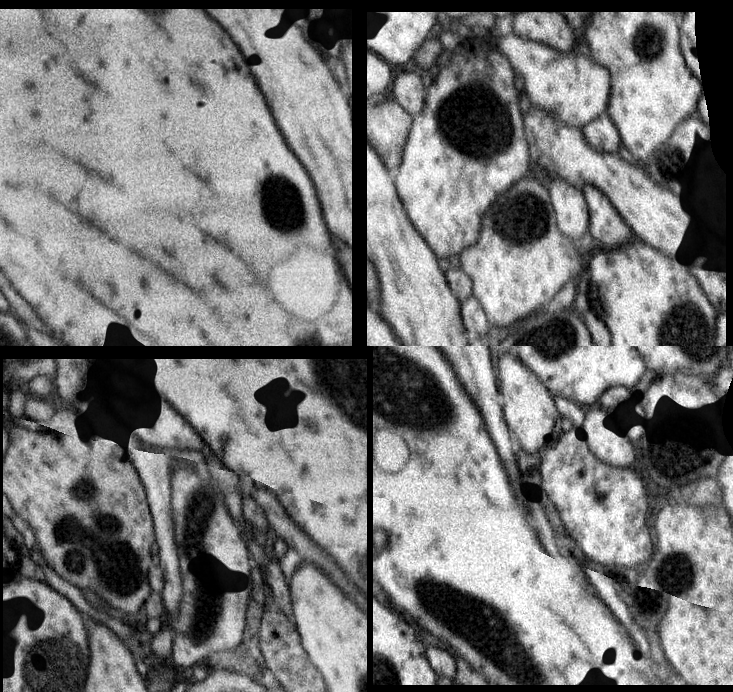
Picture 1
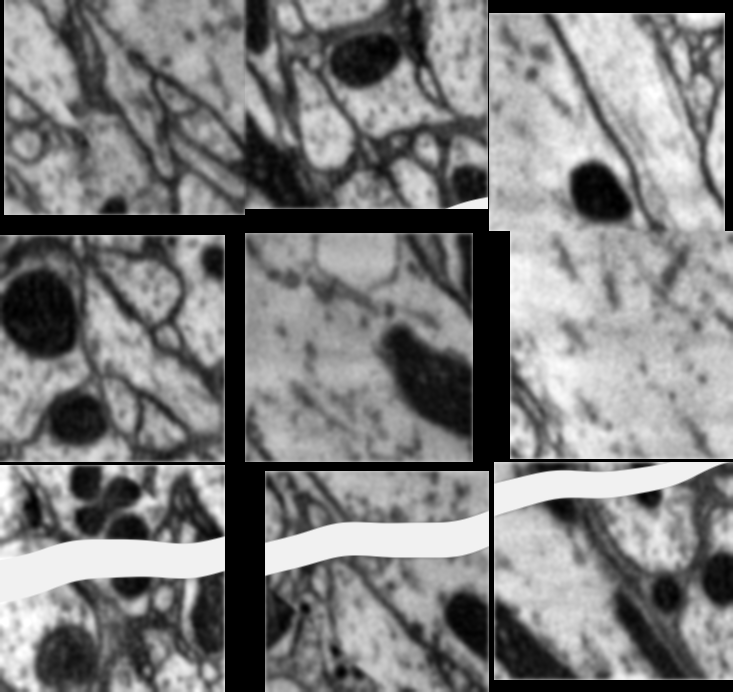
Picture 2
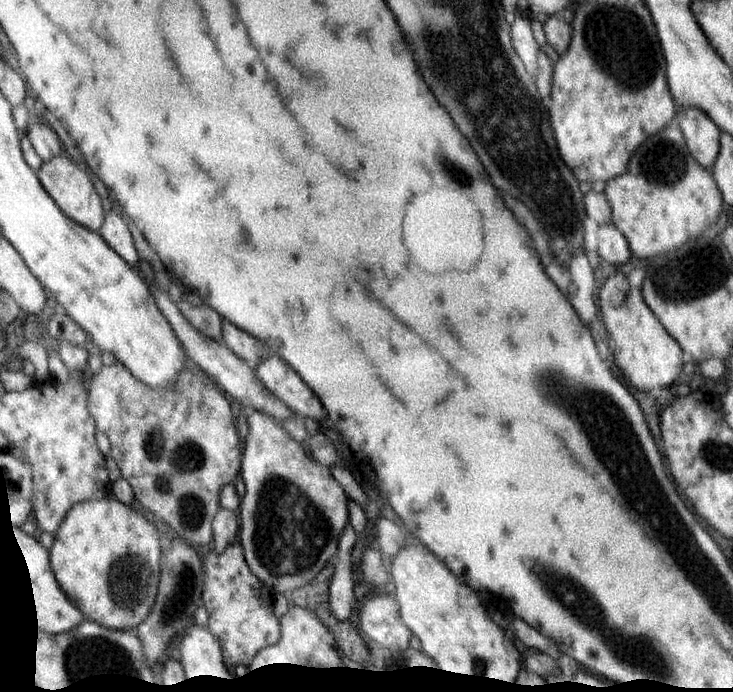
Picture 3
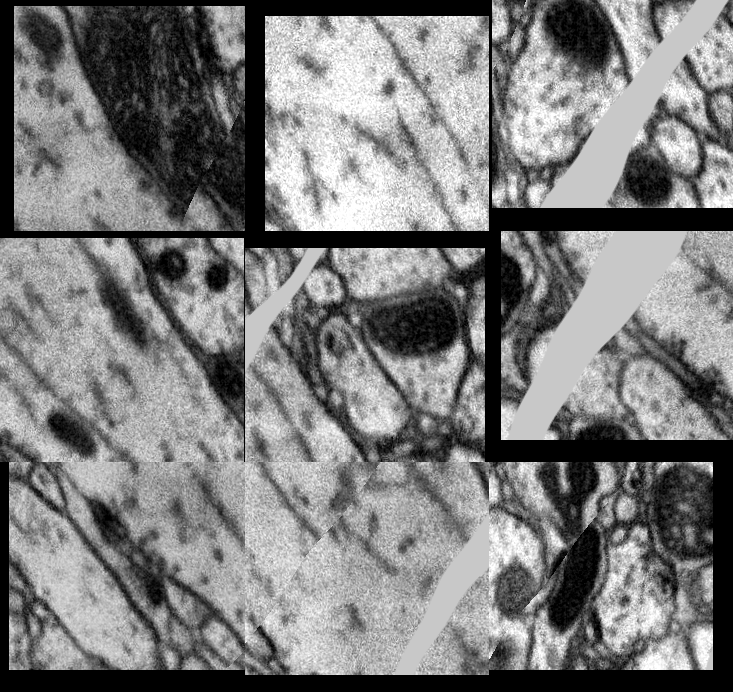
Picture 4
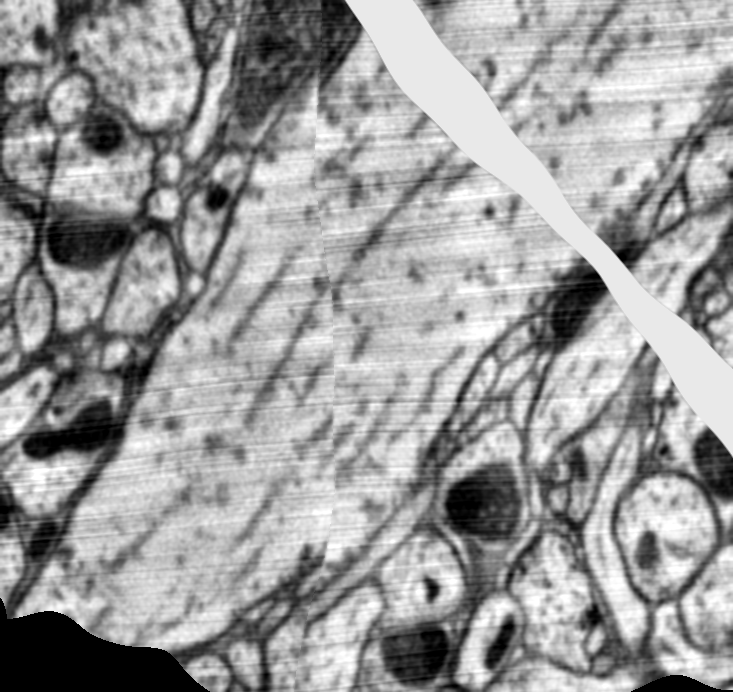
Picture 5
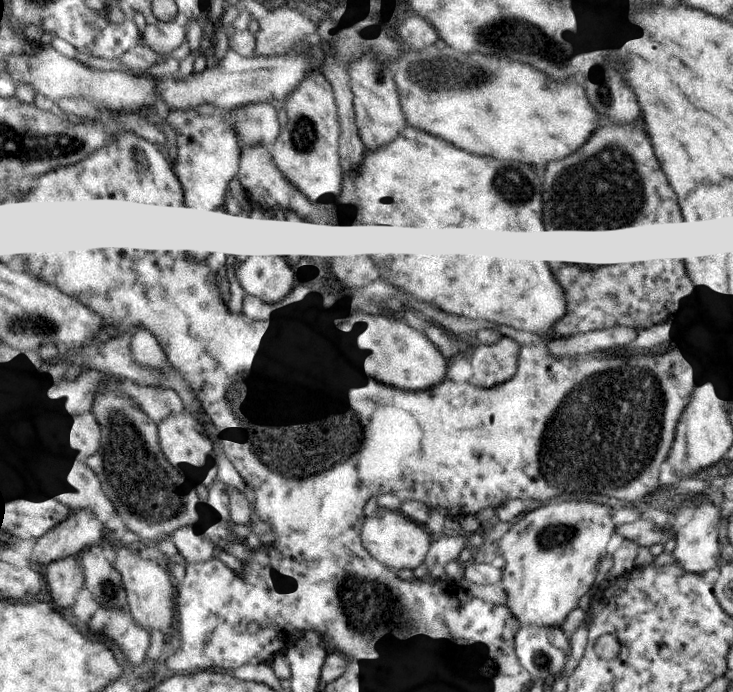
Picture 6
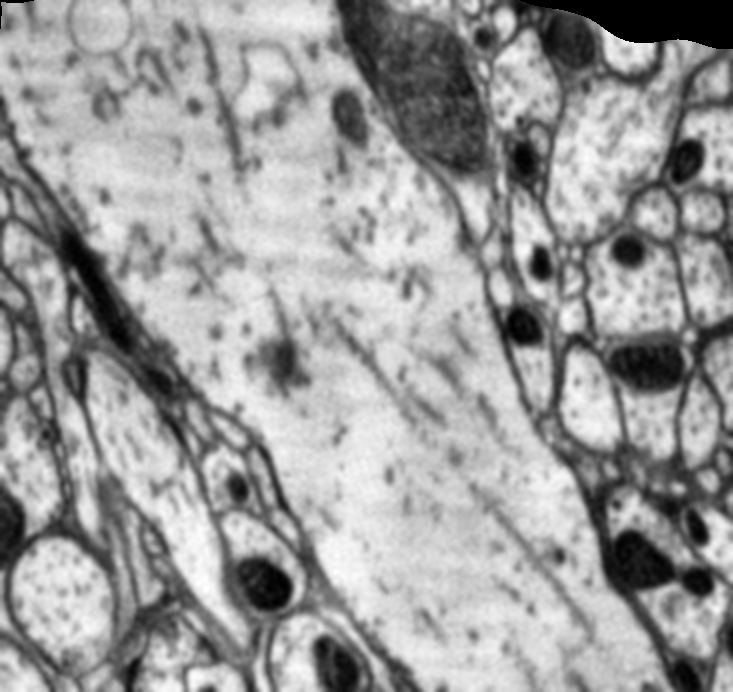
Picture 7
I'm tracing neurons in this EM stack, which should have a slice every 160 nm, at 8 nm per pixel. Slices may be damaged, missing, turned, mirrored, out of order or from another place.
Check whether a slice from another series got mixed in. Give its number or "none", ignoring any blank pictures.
6

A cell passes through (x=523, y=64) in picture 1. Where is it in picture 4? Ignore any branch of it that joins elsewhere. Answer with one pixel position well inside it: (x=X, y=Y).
(x=712, y=44)

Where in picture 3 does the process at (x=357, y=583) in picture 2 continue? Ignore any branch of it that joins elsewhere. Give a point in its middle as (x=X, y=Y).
(x=441, y=611)

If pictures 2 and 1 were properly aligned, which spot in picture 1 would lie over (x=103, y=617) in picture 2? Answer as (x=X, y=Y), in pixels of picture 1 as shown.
(x=88, y=619)

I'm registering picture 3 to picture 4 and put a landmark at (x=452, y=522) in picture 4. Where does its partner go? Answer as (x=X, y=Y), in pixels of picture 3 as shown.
(x=512, y=290)

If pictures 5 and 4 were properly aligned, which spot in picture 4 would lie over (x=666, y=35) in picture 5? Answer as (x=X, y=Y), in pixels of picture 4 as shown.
(x=313, y=130)

